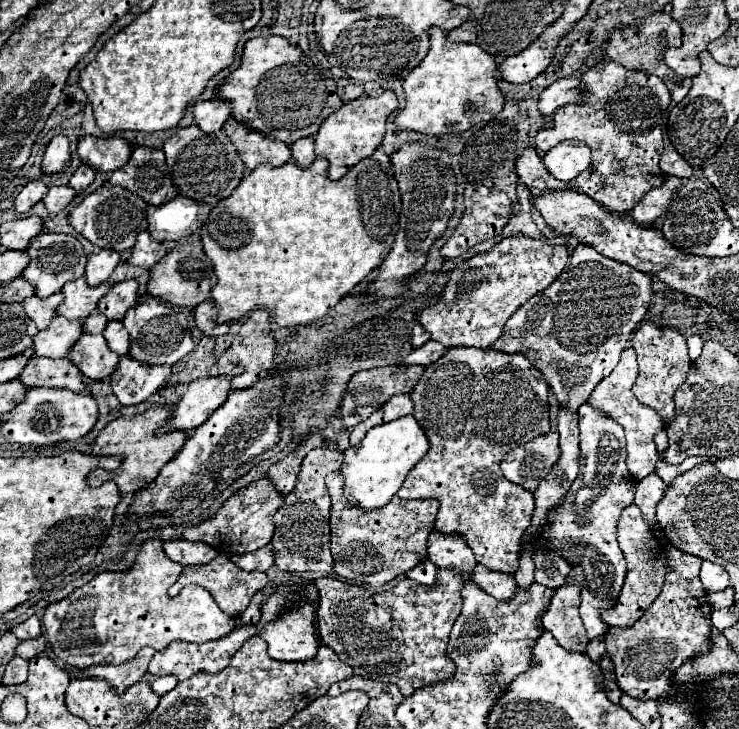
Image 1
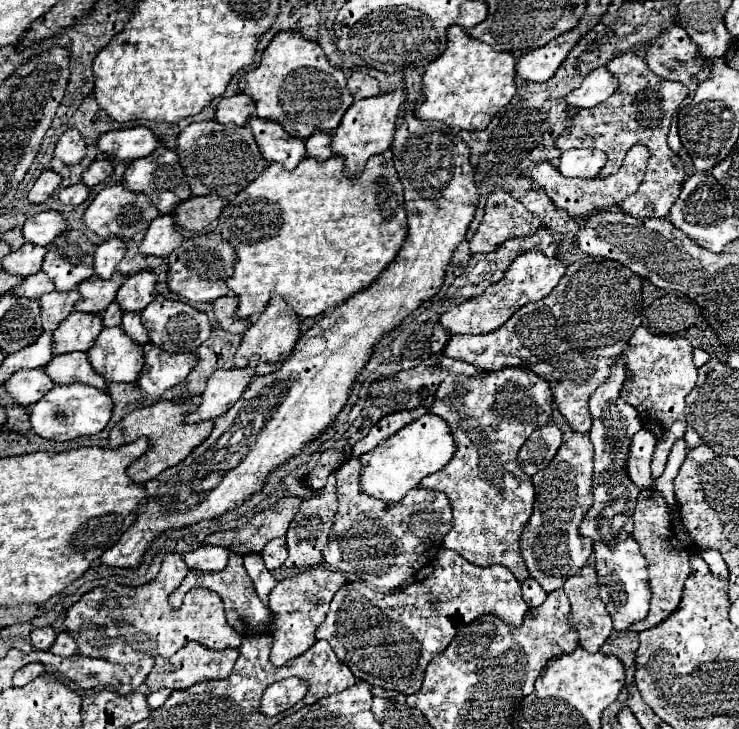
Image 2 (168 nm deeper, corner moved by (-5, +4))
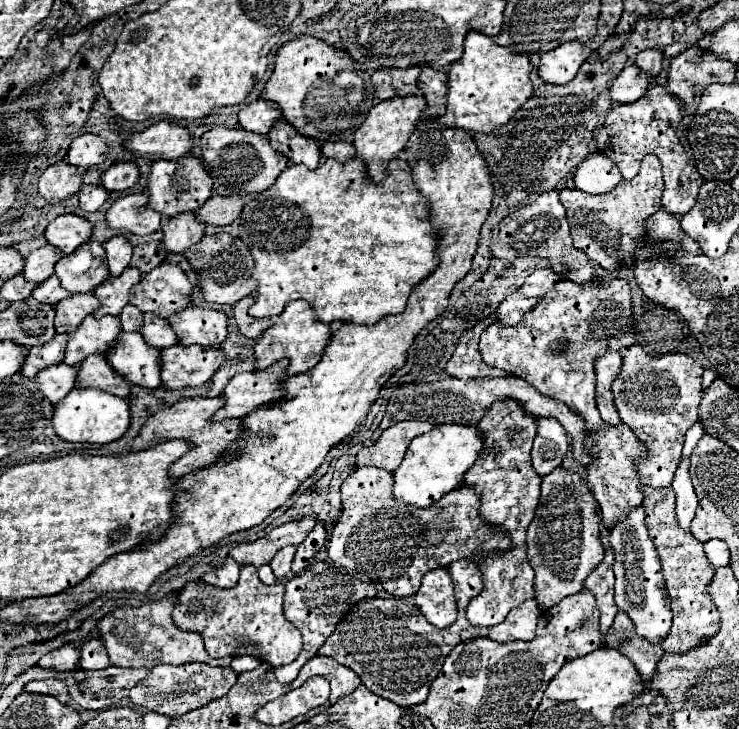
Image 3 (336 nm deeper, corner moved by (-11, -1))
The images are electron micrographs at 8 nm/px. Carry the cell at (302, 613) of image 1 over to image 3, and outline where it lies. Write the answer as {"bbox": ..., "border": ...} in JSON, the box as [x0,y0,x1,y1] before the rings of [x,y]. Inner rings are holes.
{"bbox":[275,562,367,684],"border":[[[313,562],[305,572],[301,572],[299,576],[291,578],[285,586],[285,604],[283,604],[283,616],[297,626],[297,630],[303,636],[303,652],[299,654],[299,658],[293,664],[287,666],[277,666],[275,668],[275,678],[281,684],[291,684],[301,666],[311,660],[317,650],[323,646],[323,642],[333,634],[335,626],[339,624],[339,620],[345,616],[345,612],[357,604],[359,600],[367,598],[367,580],[359,580],[355,576],[351,576],[347,570],[335,568],[327,562]]]}

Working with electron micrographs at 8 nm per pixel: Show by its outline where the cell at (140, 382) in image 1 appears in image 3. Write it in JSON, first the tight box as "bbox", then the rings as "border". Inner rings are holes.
{"bbox":[161,346,225,390],"border":[[[171,346],[161,350],[161,378],[169,390],[205,384],[225,362],[219,348],[199,346]]]}

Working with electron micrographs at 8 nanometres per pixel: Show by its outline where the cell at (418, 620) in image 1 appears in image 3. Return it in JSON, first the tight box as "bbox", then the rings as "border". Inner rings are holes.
{"bbox":[319,560,541,708],"border":[[[457,560],[449,566],[449,572],[455,582],[455,598],[459,606],[459,616],[449,628],[437,630],[433,624],[425,622],[425,616],[407,598],[367,598],[355,604],[351,612],[337,624],[335,632],[325,640],[319,654],[331,656],[339,664],[357,672],[361,682],[373,694],[383,696],[401,708],[411,708],[427,700],[431,682],[437,678],[445,658],[457,644],[471,638],[491,638],[501,644],[513,640],[527,642],[535,638],[537,620],[541,616],[535,600],[527,600],[519,608],[513,608],[507,620],[495,628],[475,628],[465,618],[465,610],[483,588],[479,566],[471,560]]]}

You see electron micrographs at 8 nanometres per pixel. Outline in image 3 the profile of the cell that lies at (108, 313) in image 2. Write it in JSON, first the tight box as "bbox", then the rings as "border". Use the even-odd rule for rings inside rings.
{"bbox":[121,304,143,332],"border":[[[127,304],[121,312],[121,326],[125,332],[135,332],[135,330],[141,330],[143,326],[143,312],[131,304]]]}

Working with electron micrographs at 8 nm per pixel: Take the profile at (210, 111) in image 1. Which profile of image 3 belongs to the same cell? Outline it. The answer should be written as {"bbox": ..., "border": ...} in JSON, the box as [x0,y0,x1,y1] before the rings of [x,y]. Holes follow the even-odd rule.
{"bbox":[239,98,281,134],"border":[[[263,98],[247,104],[239,112],[241,128],[257,132],[257,134],[267,134],[279,118],[281,118],[279,104],[277,104],[277,110],[275,110],[275,102],[269,102],[269,100],[263,100]]]}

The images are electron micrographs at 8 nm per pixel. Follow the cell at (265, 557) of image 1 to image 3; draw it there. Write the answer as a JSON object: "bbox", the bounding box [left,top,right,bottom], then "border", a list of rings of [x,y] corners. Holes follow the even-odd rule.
{"bbox":[271,546,295,578],"border":[[[285,546],[281,548],[279,554],[275,554],[275,558],[271,560],[271,568],[273,568],[273,574],[277,578],[285,578],[285,576],[291,576],[291,562],[293,562],[293,556],[295,556],[295,546]]]}

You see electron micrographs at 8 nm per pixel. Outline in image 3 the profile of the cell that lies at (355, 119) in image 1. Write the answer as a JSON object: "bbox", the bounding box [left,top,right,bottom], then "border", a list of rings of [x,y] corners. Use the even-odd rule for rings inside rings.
{"bbox":[353,96,427,182],"border":[[[395,96],[391,100],[377,102],[371,108],[371,114],[367,114],[367,122],[363,122],[363,128],[355,132],[355,140],[353,140],[357,156],[365,160],[371,180],[381,182],[387,176],[387,164],[405,148],[425,108],[427,102],[423,96]]]}

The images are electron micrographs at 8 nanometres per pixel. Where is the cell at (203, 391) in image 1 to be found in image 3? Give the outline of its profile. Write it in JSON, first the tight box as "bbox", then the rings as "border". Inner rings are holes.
{"bbox":[213,360,289,422],"border":[[[281,360],[265,370],[233,376],[225,388],[225,406],[213,416],[221,422],[225,418],[243,418],[259,408],[285,398],[283,380],[287,378],[289,360]]]}

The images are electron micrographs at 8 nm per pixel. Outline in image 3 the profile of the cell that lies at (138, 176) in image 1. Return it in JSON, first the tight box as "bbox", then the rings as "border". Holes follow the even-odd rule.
{"bbox":[147,156,213,218],"border":[[[185,156],[183,160],[157,160],[151,166],[147,194],[149,194],[151,208],[161,212],[163,216],[171,218],[181,212],[199,210],[205,204],[205,200],[211,196],[211,192],[213,192],[211,174],[203,164],[203,160],[195,156]]]}

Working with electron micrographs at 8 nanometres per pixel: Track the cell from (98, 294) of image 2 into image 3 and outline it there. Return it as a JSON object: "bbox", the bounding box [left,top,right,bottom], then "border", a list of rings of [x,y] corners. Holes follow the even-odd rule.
{"bbox":[93,268,141,316],"border":[[[127,268],[121,276],[117,278],[107,278],[99,288],[95,288],[95,296],[99,298],[101,306],[95,310],[93,316],[105,316],[113,314],[119,316],[123,306],[129,304],[129,292],[131,288],[141,280],[139,268]]]}

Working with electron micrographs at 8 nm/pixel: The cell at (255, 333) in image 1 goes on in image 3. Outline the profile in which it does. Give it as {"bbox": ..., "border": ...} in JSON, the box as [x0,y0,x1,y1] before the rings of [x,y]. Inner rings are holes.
{"bbox":[255,300,331,376],"border":[[[293,300],[291,304],[287,304],[287,308],[279,316],[279,320],[271,328],[267,328],[267,332],[263,332],[263,336],[257,340],[257,346],[255,346],[257,368],[259,370],[269,368],[271,364],[287,358],[287,360],[291,360],[289,376],[307,372],[321,360],[329,338],[331,338],[331,326],[317,318],[311,304],[307,300]]]}

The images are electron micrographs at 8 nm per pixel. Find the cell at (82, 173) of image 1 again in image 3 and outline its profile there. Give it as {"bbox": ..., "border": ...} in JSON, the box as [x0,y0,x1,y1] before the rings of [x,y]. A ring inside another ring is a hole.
{"bbox":[101,162,139,192],"border":[[[117,162],[113,164],[107,172],[103,172],[101,176],[101,184],[113,192],[123,192],[127,188],[131,188],[137,180],[139,180],[139,166],[135,162]]]}

